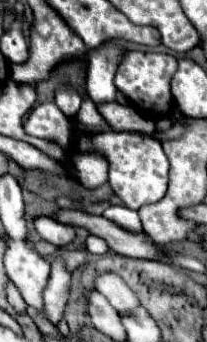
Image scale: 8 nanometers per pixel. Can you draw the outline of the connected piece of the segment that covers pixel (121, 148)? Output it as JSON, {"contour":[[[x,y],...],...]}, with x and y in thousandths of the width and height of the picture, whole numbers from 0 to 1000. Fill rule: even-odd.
{"contour":[[[498,386],[498,392],[382,392],[372,398],[372,439],[488,439],[527,474],[527,538],[556,573],[633,608],[671,614],[691,596],[768,591],[807,561],[816,532],[816,474],[787,442],[778,415],[662,398],[662,392],[565,392],[565,386]]]}

